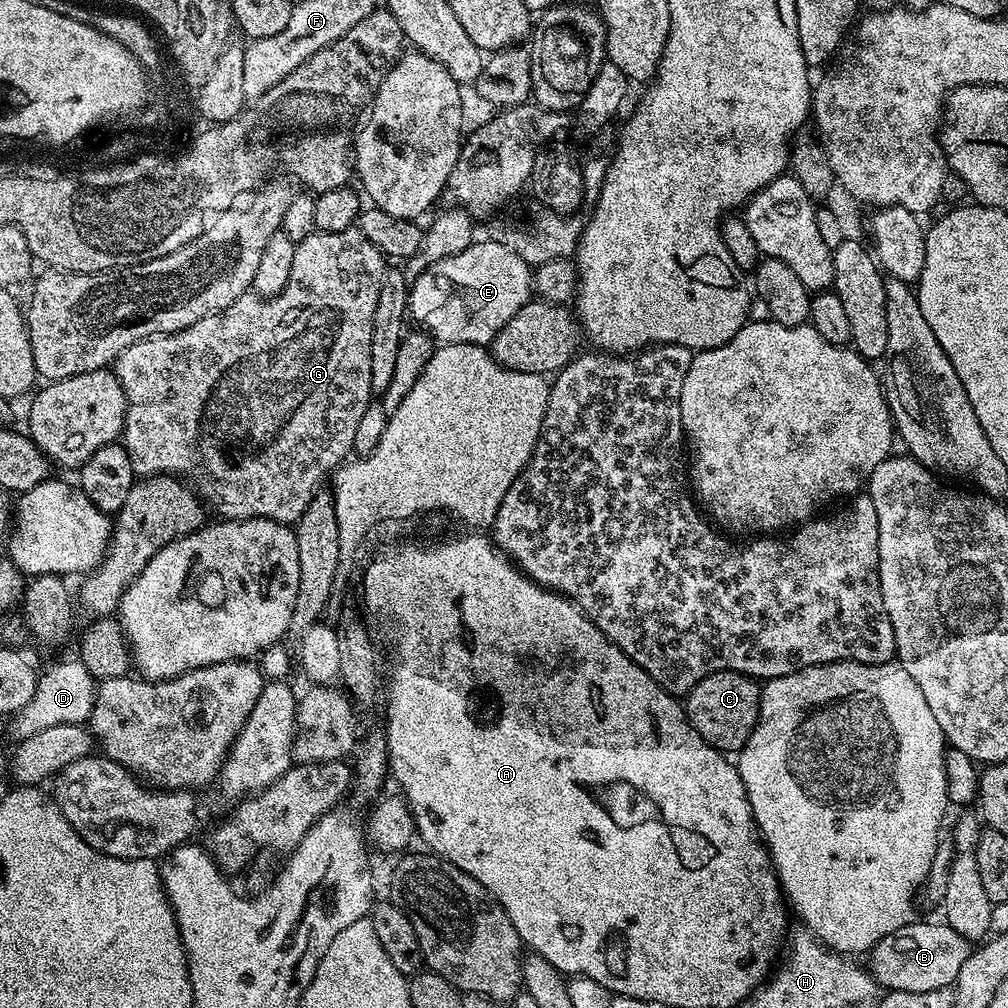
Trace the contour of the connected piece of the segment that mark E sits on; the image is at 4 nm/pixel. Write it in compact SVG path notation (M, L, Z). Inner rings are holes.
M496 240L473 241L462 252L444 257L423 267L408 288L406 310L409 319L418 323L433 339L442 344L489 345L506 324L531 300L534 292L534 272L507 243Z

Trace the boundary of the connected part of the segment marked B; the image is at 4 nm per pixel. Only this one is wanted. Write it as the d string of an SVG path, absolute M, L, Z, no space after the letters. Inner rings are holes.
M909 922L900 927L896 936L896 940L885 940L884 944L877 942L870 949L872 956L872 965L870 971L872 979L880 985L881 989L888 990L891 984L896 984L893 992L907 992L909 988L929 988L930 990L938 990L939 988L952 988L958 972L962 964L970 953L970 942L962 934L958 934L958 930L954 930L947 922L939 922L940 924L916 924L917 922Z

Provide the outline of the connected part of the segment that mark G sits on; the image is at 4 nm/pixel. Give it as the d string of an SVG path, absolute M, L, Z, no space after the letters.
M353 226L341 232L314 231L296 246L294 266L290 266L290 282L286 282L277 296L265 298L249 290L230 306L226 306L226 310L220 314L210 314L194 322L194 326L177 332L147 336L145 340L134 342L134 346L116 357L114 371L128 403L122 443L130 454L130 466L134 466L137 477L187 477L201 501L211 511L213 508L217 517L225 520L273 520L279 524L295 525L312 500L313 492L323 485L320 483L324 475L339 469L349 459L348 451L355 446L360 423L368 412L368 403L374 399L370 386L370 338L374 326L374 310L378 310L378 298L386 283L384 263L384 253L378 251L374 242L370 242L370 238L366 238L359 227Z

